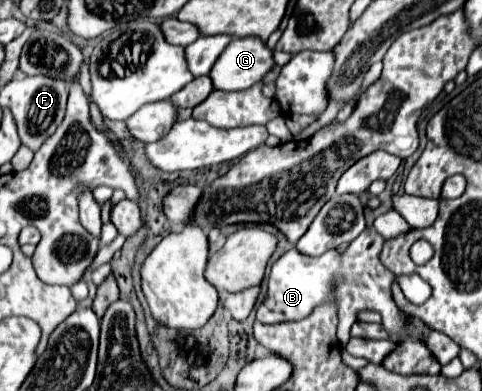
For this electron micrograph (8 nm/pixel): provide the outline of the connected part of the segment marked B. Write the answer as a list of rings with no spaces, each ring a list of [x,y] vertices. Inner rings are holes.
[[[367,227],[355,241],[349,243],[345,251],[331,249],[319,257],[309,257],[299,253],[297,249],[289,249],[285,255],[281,255],[269,273],[269,285],[267,285],[267,297],[257,309],[257,321],[273,325],[283,321],[299,321],[309,317],[319,305],[335,303],[337,315],[339,315],[339,339],[345,345],[349,341],[349,329],[357,321],[359,311],[377,311],[383,315],[385,331],[393,341],[421,341],[427,345],[427,349],[437,357],[441,365],[449,363],[459,353],[459,345],[449,339],[445,333],[439,333],[431,327],[425,327],[421,319],[405,315],[391,297],[391,283],[393,273],[381,263],[379,253],[383,249],[385,239],[373,231],[373,227]]]

